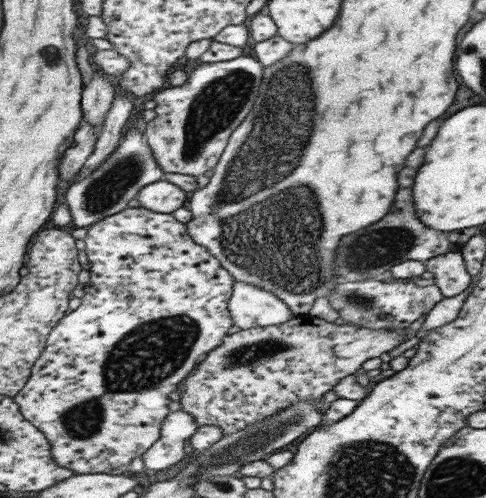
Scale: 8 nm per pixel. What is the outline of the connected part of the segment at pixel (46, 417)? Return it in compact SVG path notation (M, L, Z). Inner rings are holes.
M129 208L114 216L109 216L96 222L87 228L88 235L84 240L86 244L86 256L90 263L90 270L84 277L85 290L80 298L79 307L69 313L51 331L48 338L48 346L44 354L32 368L32 375L24 390L14 396L21 404L21 412L27 420L32 421L37 428L41 429L52 444L53 459L65 468L73 469L75 474L83 473L109 473L114 475L129 474L129 464L133 458L141 457L147 450L161 438L162 427L169 412L171 394L179 391L180 385L195 371L209 352L219 348L229 335L229 330L235 326L235 319L230 312L229 300L233 294L233 286L236 277L226 269L221 261L209 252L207 248L199 245L188 231L188 225L177 220L174 214L162 214L152 212L147 208Z

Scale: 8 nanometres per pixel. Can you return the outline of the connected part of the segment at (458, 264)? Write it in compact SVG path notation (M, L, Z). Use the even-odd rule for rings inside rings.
M446 252L424 261L425 270L433 274L433 282L442 297L466 292L470 286L470 274L464 267L461 253Z

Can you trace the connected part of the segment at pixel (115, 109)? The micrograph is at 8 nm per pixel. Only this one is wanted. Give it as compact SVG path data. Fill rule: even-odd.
M121 94L121 96L115 97L113 106L107 113L104 126L101 128L95 152L85 162L78 180L82 180L85 176L90 176L91 172L103 165L103 162L117 152L117 149L121 146L121 141L123 141L123 130L125 130L127 122L131 120L133 110L135 110L135 104L133 104L133 100L129 96Z

